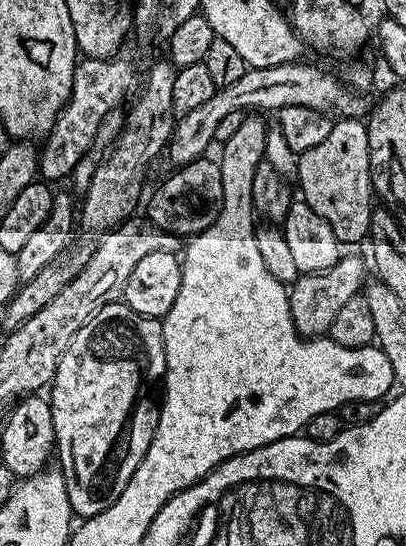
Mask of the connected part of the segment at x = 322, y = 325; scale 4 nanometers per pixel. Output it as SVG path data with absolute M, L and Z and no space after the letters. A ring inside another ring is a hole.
M346 253L332 265L332 269L299 274L298 280L288 287L290 312L298 334L303 337L329 336L336 313L340 313L340 308L365 288L368 282L366 267L368 271L367 260L365 263L360 256Z

